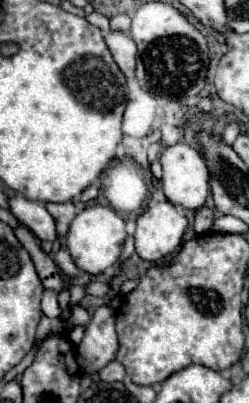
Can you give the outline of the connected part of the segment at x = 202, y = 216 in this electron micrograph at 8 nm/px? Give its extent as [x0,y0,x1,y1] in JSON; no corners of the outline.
[193,207,215,235]

